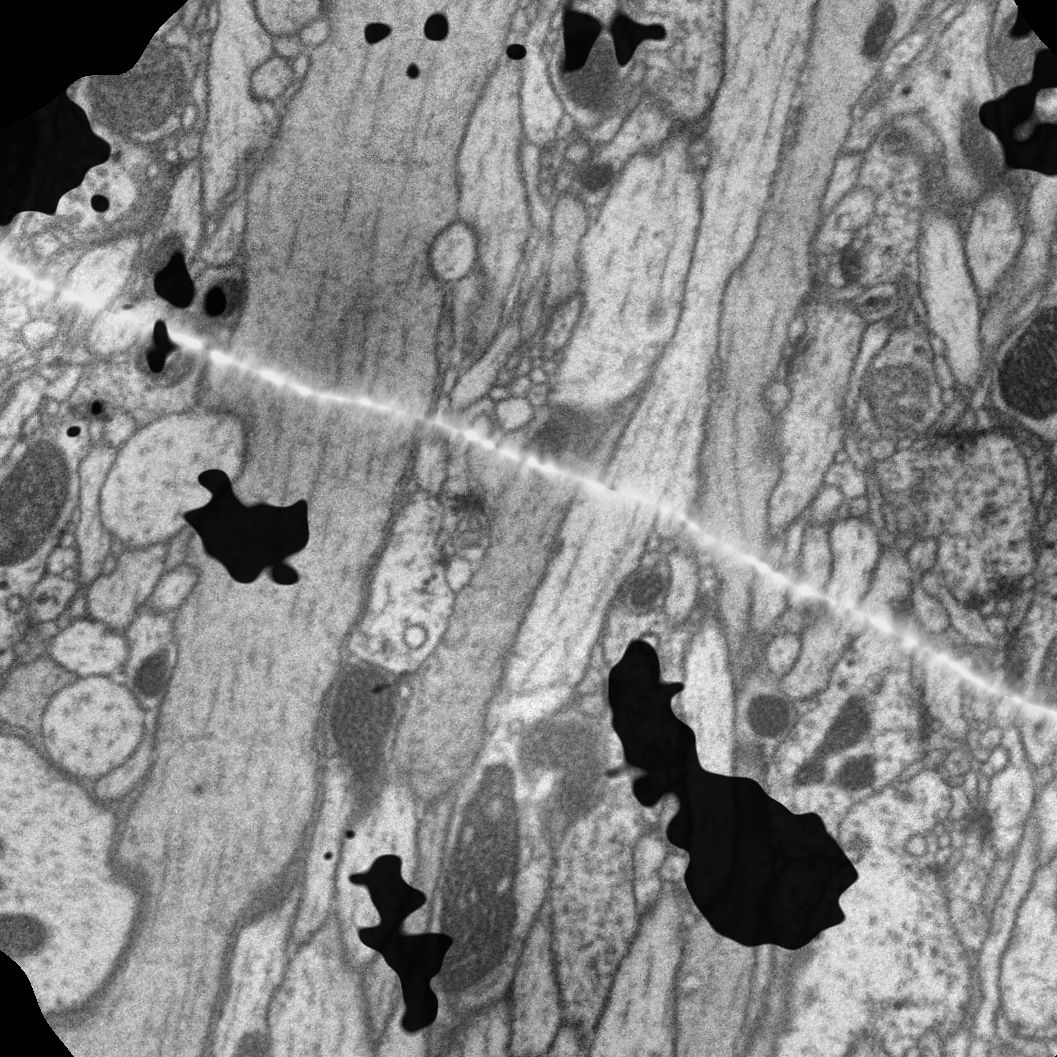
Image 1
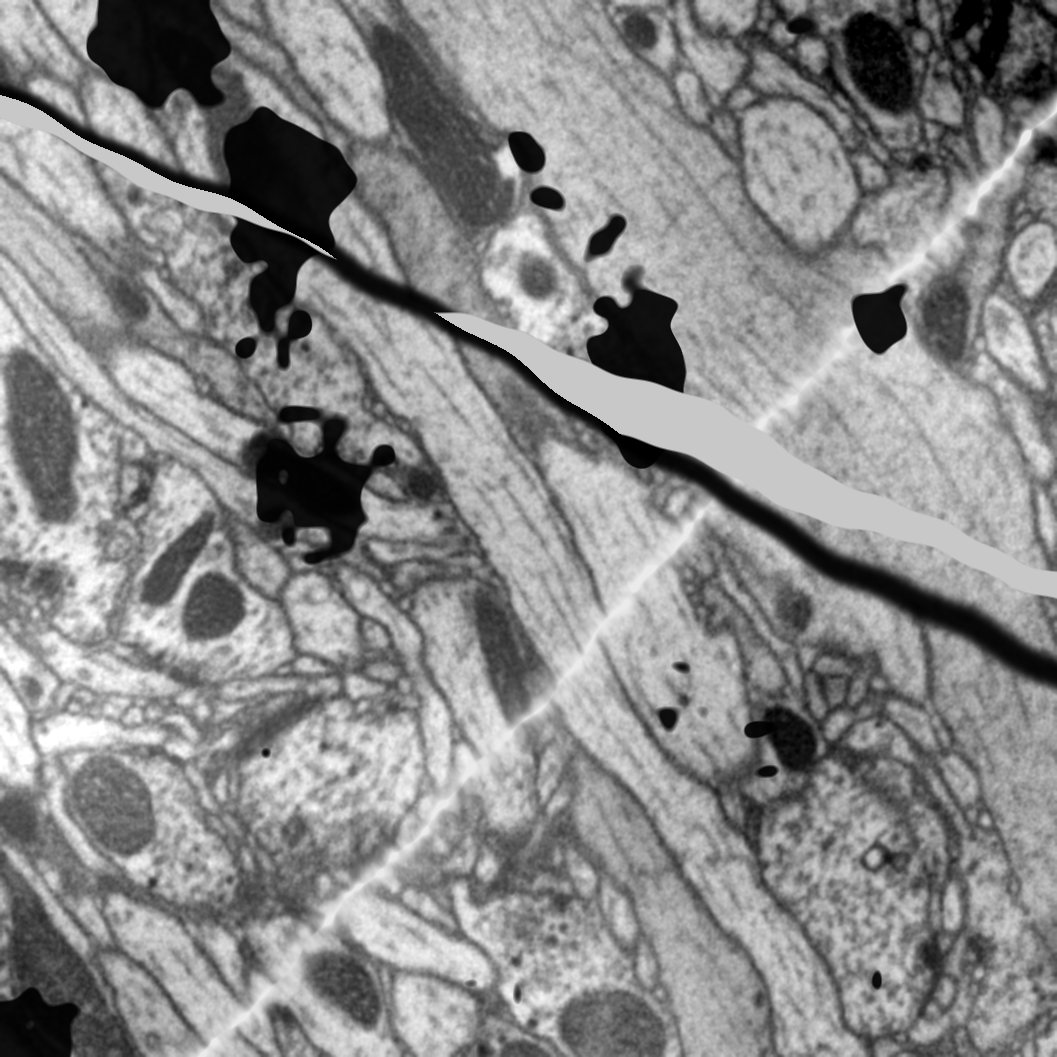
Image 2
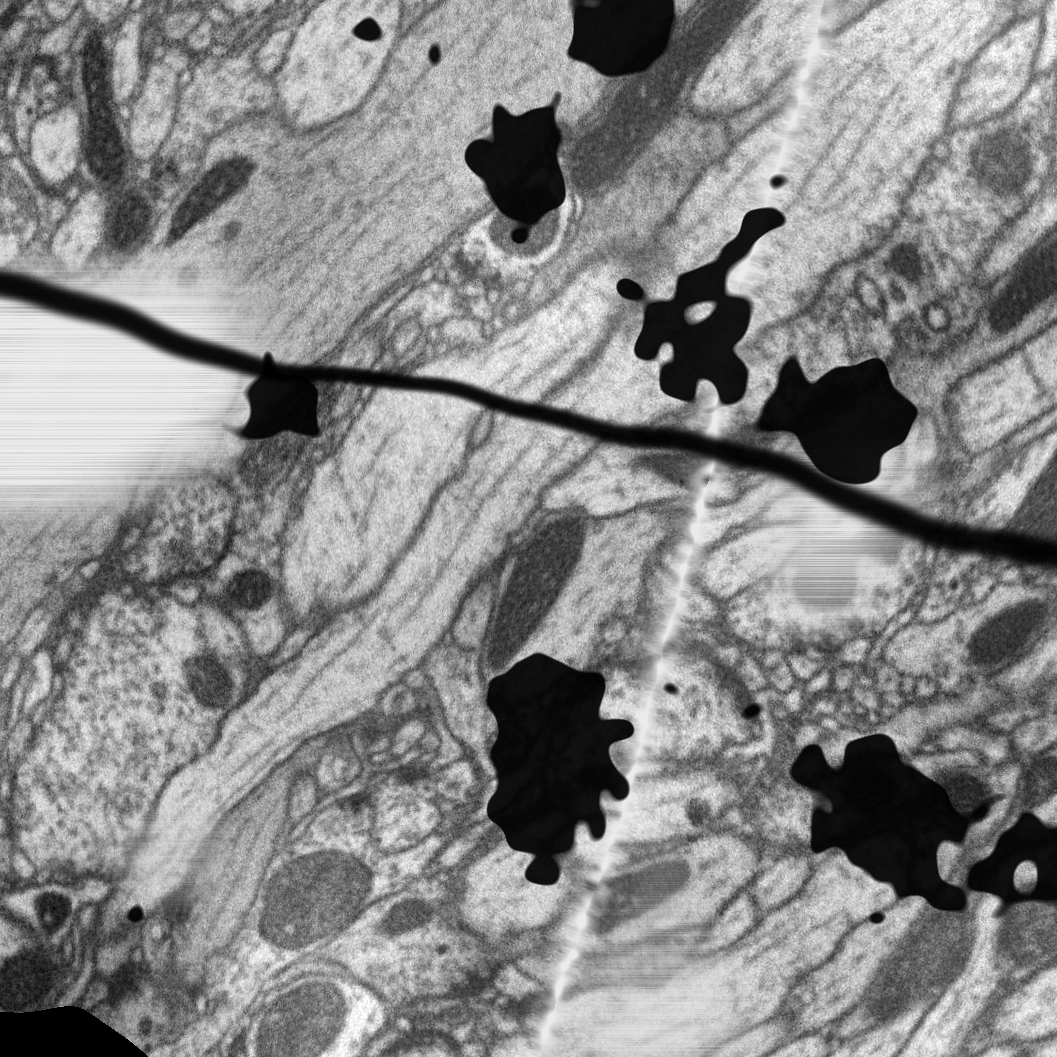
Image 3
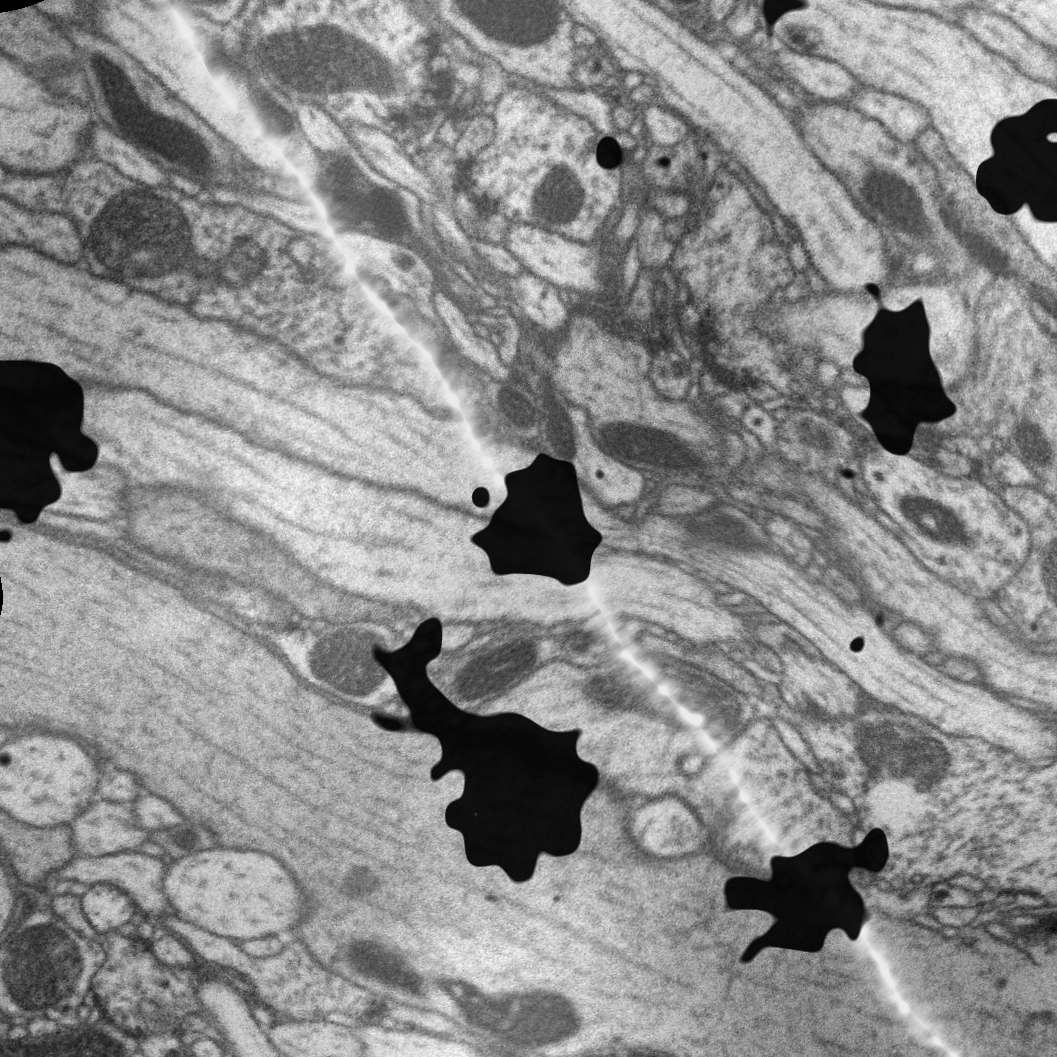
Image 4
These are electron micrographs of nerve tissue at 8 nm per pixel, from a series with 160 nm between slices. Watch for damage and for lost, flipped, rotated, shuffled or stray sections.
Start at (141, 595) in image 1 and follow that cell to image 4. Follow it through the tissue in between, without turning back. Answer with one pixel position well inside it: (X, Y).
(103, 827)

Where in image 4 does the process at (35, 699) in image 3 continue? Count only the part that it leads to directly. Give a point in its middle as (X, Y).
(943, 895)

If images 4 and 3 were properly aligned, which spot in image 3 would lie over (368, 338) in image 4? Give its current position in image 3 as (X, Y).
(830, 335)

